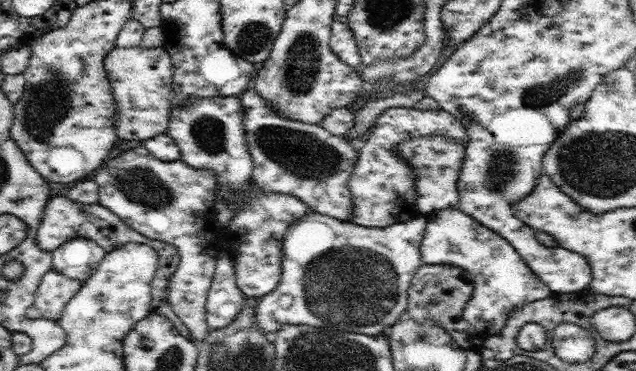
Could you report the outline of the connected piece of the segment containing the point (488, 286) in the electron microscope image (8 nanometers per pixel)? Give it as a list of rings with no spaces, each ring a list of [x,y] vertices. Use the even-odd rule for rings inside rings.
[[[458,207],[433,210],[426,218],[426,231],[421,243],[422,261],[428,264],[455,264],[474,277],[473,294],[463,306],[463,319],[482,337],[499,334],[511,311],[551,296],[545,285],[521,258],[519,252],[501,235],[485,227]]]

